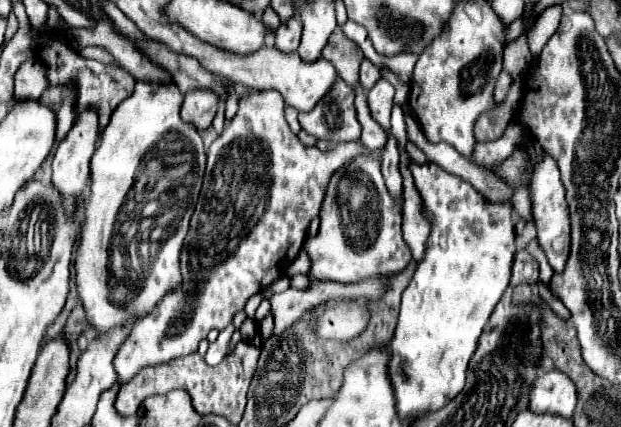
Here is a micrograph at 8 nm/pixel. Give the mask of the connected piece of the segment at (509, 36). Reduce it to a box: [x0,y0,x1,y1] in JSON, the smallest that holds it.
[505,18,525,45]

